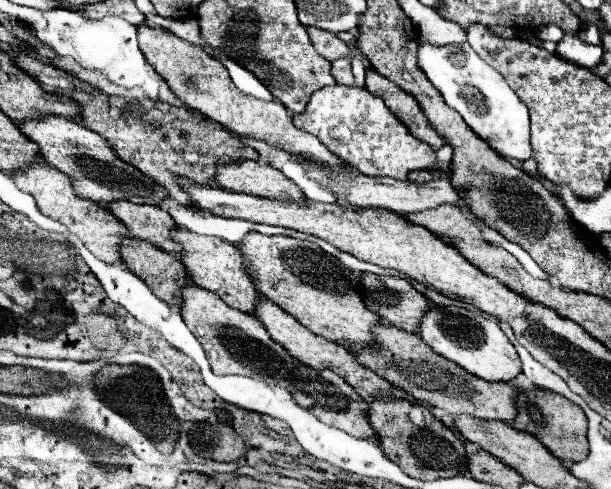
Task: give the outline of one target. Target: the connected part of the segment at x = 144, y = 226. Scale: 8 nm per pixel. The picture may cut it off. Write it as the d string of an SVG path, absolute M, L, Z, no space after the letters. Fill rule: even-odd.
M119 200L107 206L115 218L119 218L131 232L133 238L141 238L145 242L155 244L157 248L171 252L173 256L181 256L183 248L171 238L171 230L177 226L169 212L165 212L159 206L147 206L147 204L131 204L127 200Z

